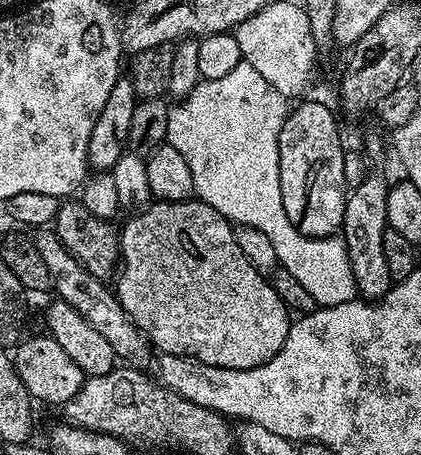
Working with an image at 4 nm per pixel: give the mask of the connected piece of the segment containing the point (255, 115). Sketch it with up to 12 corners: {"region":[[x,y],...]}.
{"region":[[243,61],[171,110],[194,195],[260,229],[318,307],[358,295],[346,243],[288,221],[288,114]]}

